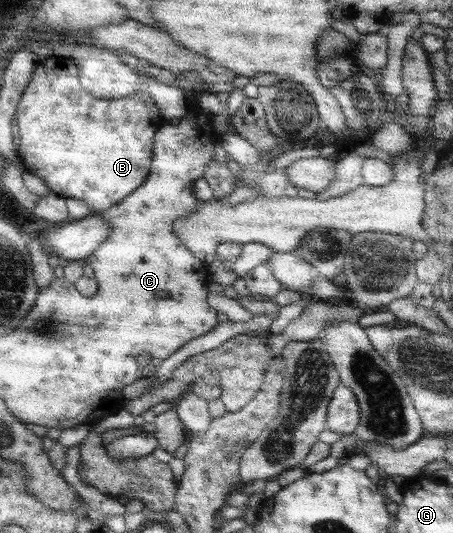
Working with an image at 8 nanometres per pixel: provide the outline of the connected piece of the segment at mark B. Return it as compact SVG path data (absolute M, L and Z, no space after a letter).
M51 57L35 66L18 106L19 156L27 171L39 176L58 196L82 200L93 214L115 206L145 182L154 138L159 128L167 124L154 100L142 90L119 99L93 98L81 88L77 65L61 57Z

